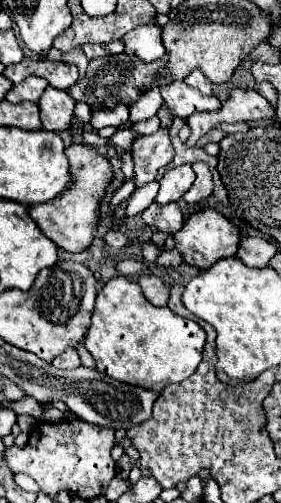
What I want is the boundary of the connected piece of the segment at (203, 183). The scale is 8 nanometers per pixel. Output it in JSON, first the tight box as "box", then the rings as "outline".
{"box":[183,163,213,203],"outline":[[[193,163],[193,171],[197,173],[197,179],[195,179],[193,187],[183,195],[183,199],[187,203],[197,203],[197,201],[209,197],[211,191],[213,191],[213,181],[211,181],[209,167],[205,163]]]}

